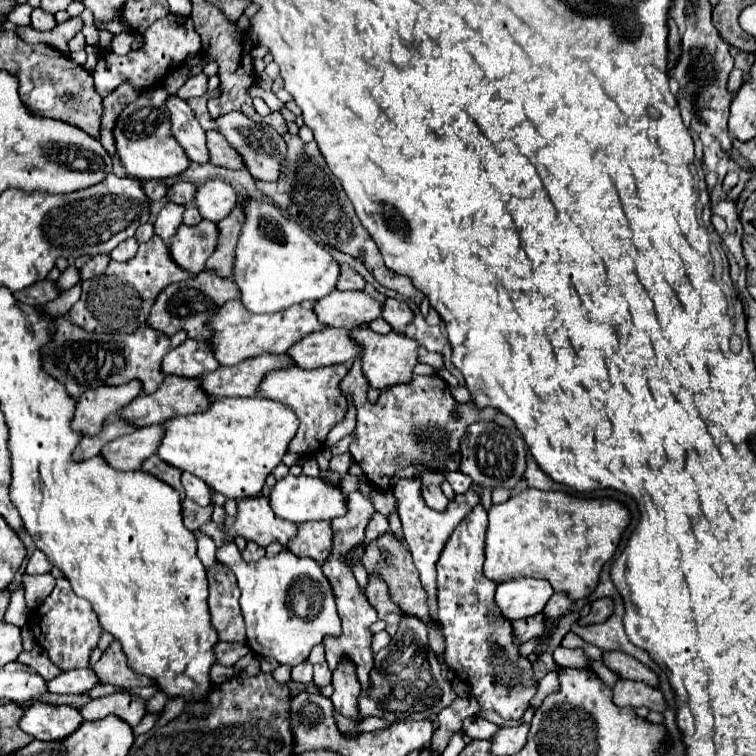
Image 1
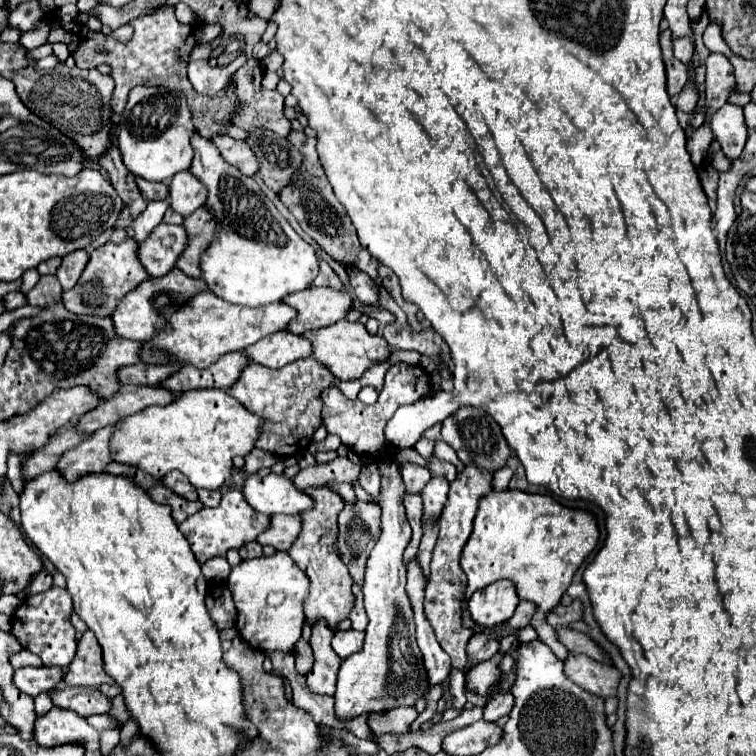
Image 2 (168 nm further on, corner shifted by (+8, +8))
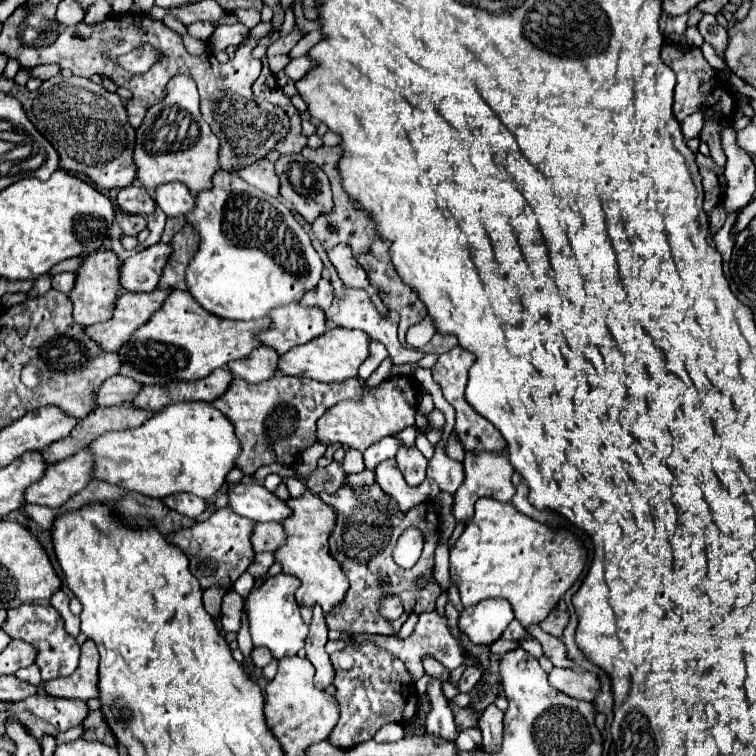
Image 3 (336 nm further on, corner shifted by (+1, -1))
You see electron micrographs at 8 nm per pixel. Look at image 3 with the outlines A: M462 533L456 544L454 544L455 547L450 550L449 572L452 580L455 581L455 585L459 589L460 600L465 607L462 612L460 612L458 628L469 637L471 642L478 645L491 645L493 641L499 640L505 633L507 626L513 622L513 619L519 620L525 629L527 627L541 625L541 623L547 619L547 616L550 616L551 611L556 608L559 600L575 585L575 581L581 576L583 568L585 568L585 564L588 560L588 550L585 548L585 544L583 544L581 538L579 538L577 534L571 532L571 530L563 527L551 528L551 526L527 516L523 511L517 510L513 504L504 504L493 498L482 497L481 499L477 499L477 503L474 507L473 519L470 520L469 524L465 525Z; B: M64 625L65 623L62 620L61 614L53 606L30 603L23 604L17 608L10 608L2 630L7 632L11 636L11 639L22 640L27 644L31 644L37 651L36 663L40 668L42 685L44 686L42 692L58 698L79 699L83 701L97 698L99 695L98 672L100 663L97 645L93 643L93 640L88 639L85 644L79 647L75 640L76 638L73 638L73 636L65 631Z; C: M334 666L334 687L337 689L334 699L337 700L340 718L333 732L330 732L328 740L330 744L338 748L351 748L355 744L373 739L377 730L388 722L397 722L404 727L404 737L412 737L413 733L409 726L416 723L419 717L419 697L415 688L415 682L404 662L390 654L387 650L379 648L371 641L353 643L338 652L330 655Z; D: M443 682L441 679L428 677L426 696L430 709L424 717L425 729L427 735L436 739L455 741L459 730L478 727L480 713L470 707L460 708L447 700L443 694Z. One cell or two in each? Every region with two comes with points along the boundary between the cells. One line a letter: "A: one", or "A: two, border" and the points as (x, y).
A: two, border (465, 607), (477, 603), (481, 599), (503, 597), (512, 607), (515, 618)
B: two, border (80, 647), (79, 661), (76, 668), (70, 674), (43, 682)
C: one
D: two, border (451, 702), (449, 707), (452, 710), (454, 724), (458, 730)

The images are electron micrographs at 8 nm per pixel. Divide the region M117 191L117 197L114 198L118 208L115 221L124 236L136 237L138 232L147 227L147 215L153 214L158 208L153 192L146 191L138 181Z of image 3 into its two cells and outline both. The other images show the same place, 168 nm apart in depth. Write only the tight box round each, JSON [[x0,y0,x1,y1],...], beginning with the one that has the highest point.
[[114,181,158,215],[115,210,148,237]]

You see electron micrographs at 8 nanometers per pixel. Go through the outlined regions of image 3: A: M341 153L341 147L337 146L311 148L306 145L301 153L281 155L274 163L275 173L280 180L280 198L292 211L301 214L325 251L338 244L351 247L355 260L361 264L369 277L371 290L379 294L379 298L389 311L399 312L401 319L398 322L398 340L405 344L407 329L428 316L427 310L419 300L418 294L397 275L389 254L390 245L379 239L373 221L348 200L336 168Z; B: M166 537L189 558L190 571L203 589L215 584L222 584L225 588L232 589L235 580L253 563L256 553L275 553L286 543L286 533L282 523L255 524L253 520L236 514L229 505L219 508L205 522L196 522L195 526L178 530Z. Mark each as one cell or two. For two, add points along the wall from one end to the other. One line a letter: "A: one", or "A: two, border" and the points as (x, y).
A: two, border (300, 154), (311, 160), (323, 172), (331, 189), (331, 208), (322, 212), (309, 224)
B: two, border (255, 524), (249, 539), (252, 549), (256, 552)

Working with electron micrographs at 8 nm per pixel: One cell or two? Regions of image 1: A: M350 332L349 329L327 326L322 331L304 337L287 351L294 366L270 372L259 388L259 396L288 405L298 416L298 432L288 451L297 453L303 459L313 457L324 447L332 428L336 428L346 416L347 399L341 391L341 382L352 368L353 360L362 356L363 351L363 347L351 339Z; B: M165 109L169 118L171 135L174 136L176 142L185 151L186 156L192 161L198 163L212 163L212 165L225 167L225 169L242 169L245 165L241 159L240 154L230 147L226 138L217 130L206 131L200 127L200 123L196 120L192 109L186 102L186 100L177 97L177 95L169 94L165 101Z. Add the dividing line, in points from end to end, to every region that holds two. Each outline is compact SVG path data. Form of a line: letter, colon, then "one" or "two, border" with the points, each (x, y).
A: two, border (352, 362), (348, 360), (315, 368), (304, 368), (294, 364)
B: two, border (205, 132), (205, 144), (209, 161)

